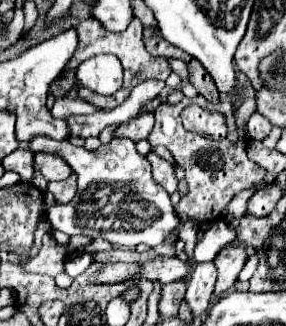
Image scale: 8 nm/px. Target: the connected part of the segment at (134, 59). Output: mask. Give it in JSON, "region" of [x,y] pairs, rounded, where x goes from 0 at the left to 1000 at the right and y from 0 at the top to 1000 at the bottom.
{"region":[[[336,55],[287,61],[287,67],[273,74],[280,135],[273,135],[266,160],[259,160],[259,190],[266,190],[266,196],[294,190],[301,178],[343,172],[343,166],[406,166],[406,172],[420,178],[427,202],[434,202],[434,258],[427,258],[427,270],[420,270],[406,288],[360,294],[322,282],[322,276],[280,276],[280,301],[287,301],[287,307],[308,307],[308,313],[322,313],[322,319],[336,319],[336,325],[350,325],[350,331],[392,337],[392,331],[406,331],[413,319],[427,319],[427,313],[448,301],[455,276],[462,276],[476,258],[490,258],[490,252],[503,252],[503,245],[517,245],[517,239],[587,239],[587,233],[601,227],[594,196],[587,196],[587,178],[517,166],[517,153],[503,147],[497,92],[503,92],[503,86],[497,86],[497,74],[490,74],[483,55],[469,55],[469,61],[455,67],[455,80],[448,80],[427,104],[399,104],[399,98],[371,92],[371,86],[357,80],[357,67],[343,67]]]}

